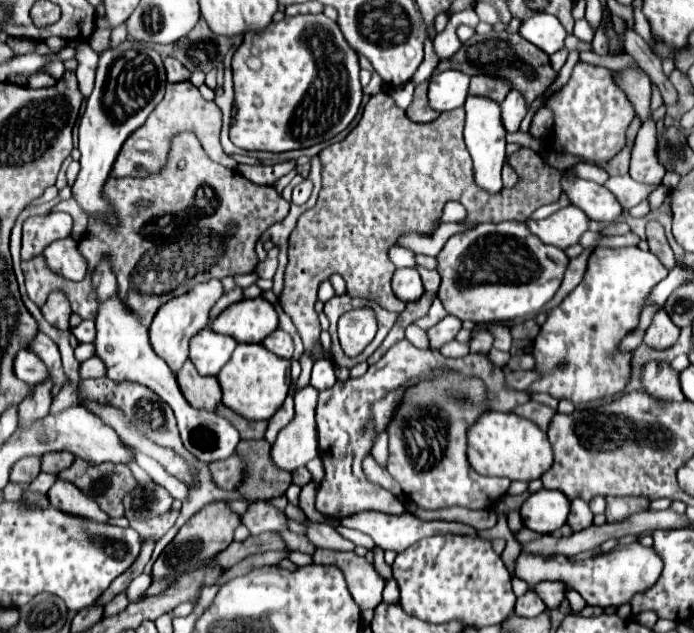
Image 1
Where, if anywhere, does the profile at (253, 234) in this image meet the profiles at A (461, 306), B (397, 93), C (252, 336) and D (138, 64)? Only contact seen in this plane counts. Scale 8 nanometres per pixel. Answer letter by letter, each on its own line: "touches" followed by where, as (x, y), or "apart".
A: apart
B: apart
C: apart
D: touches (114, 209)

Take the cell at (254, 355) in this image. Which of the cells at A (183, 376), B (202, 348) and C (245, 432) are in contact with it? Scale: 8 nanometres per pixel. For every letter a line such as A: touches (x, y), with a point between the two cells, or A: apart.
A: touches (220, 388)
B: touches (228, 360)
C: touches (241, 414)

